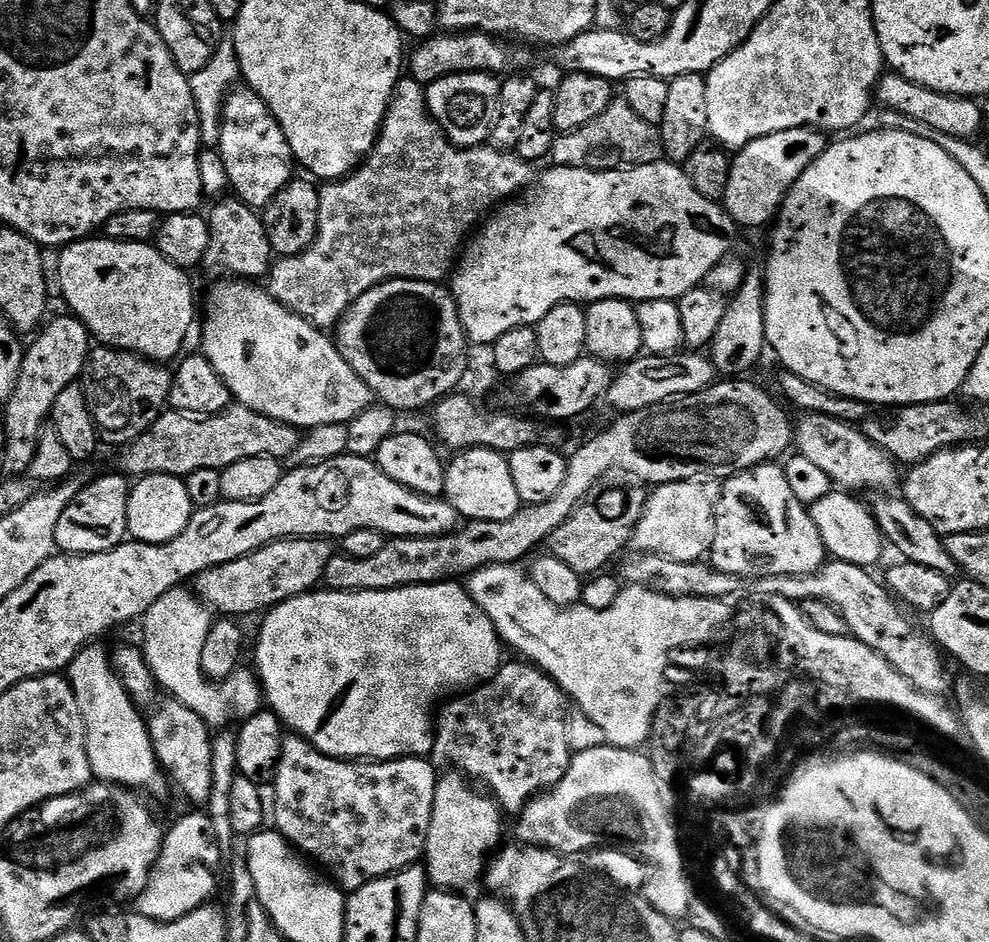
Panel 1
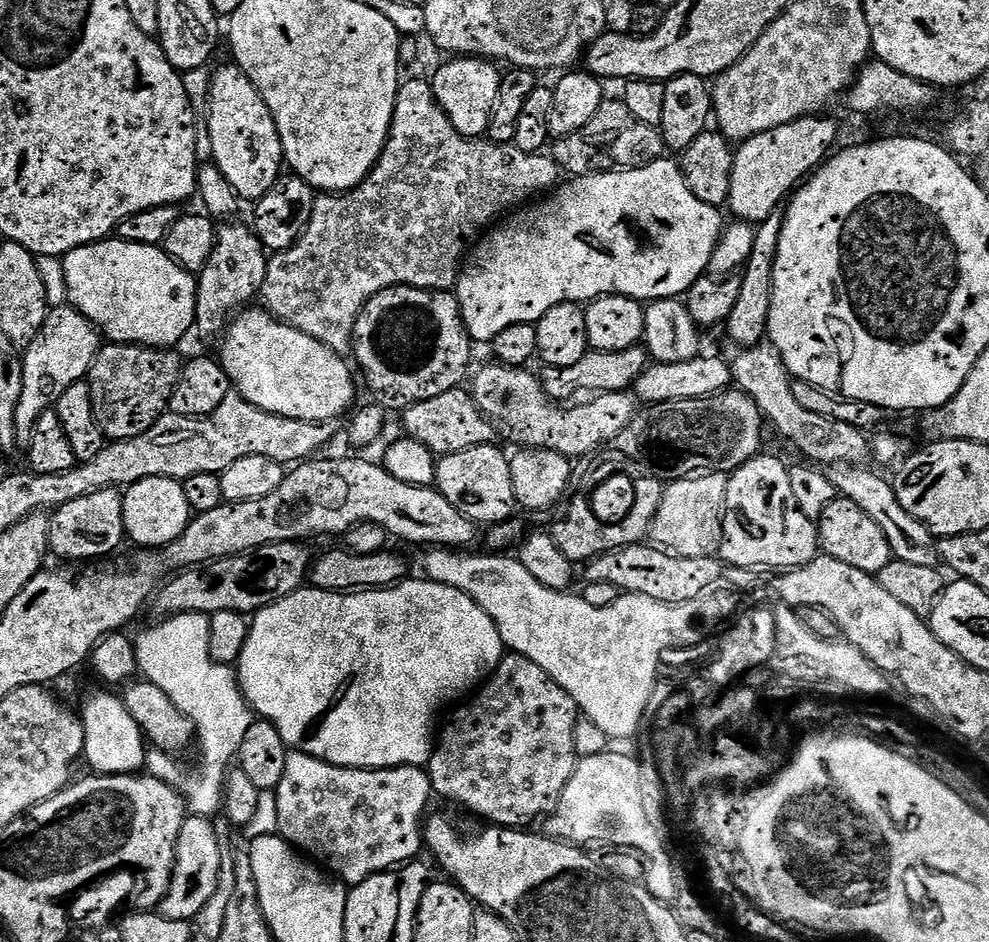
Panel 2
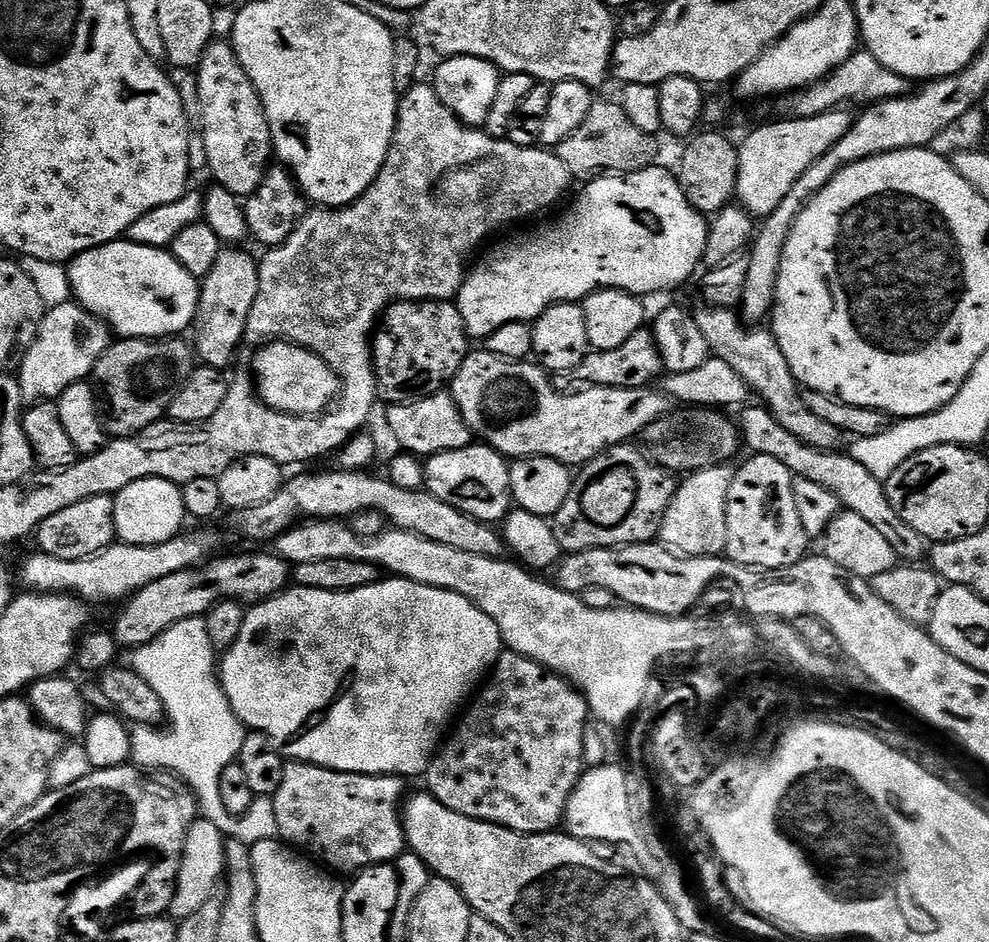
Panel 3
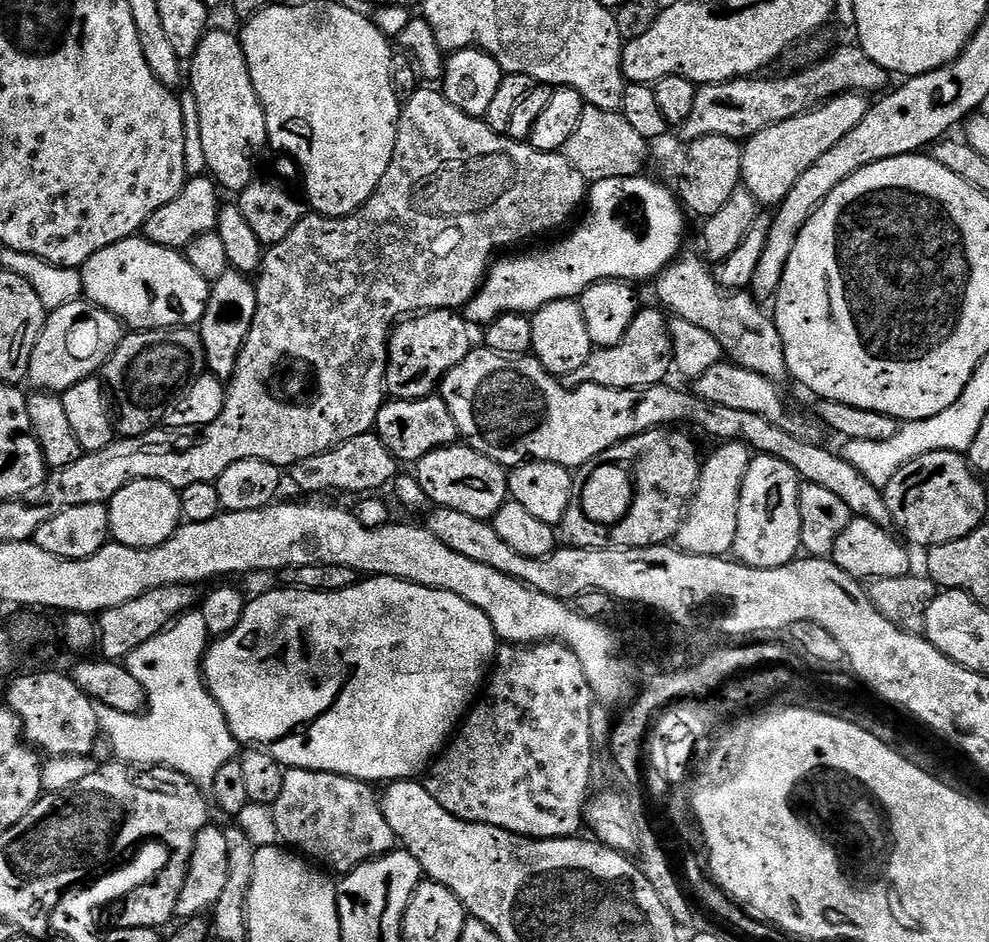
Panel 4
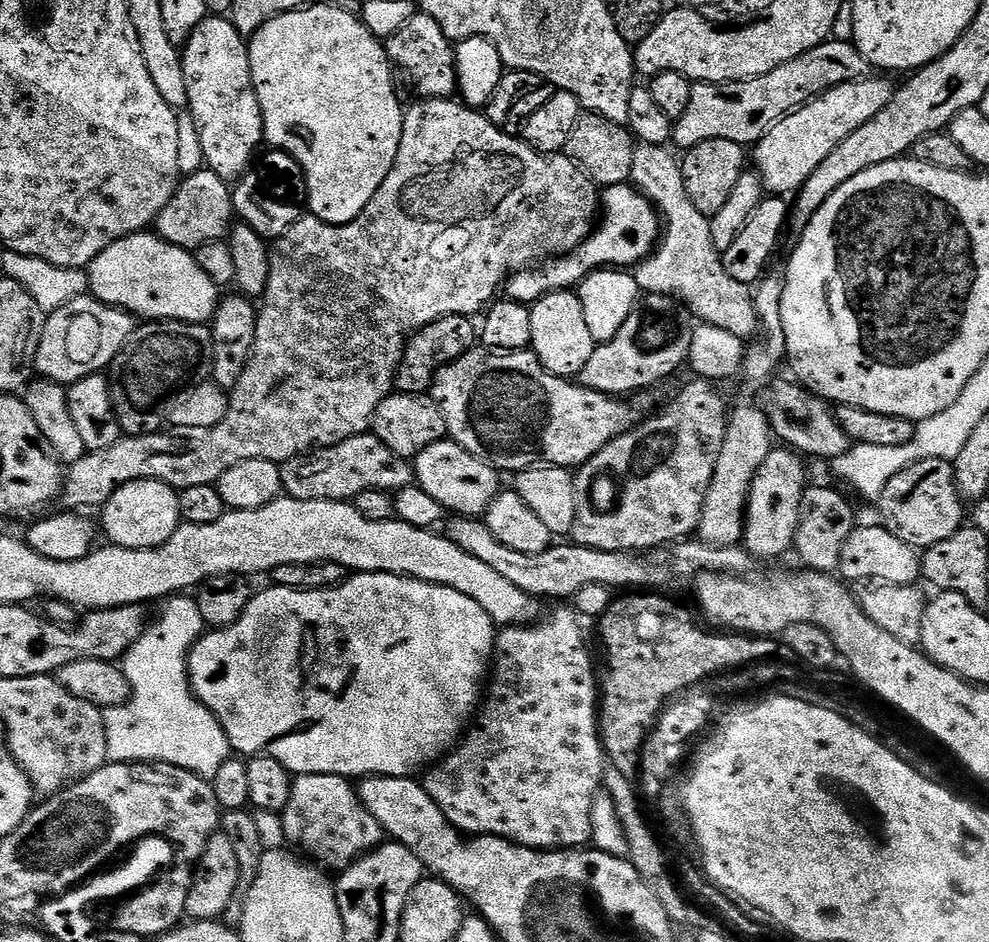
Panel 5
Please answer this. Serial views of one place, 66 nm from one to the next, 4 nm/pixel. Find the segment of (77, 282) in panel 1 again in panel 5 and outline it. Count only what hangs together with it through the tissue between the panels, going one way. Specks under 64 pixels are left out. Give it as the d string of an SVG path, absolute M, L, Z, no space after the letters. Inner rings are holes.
M148 230L136 232L106 246L106 250L102 250L102 254L98 254L98 258L92 260L86 271L91 295L103 304L112 308L122 308L144 322L181 320L187 324L207 325L216 313L218 289L202 271L202 266L198 266L195 255L189 249L167 244L161 236Z

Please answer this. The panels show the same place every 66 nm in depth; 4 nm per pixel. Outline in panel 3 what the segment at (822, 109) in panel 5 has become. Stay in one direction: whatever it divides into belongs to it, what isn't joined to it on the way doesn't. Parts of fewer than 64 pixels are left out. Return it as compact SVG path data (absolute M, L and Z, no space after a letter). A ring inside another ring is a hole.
M837 110L801 120L776 118L773 124L754 129L744 144L742 140L739 145L736 194L742 207L754 218L769 216L781 204L782 198L786 198L794 182L798 182L798 177L813 162L818 162L818 158L822 158L822 154L826 154L842 134L846 134L846 130L850 130L854 116L848 112L851 111Z

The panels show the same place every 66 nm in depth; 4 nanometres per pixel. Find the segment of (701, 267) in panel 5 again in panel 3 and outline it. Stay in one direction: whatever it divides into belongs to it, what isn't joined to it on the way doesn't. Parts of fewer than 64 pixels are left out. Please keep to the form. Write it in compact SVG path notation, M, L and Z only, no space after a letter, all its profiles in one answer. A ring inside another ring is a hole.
M703 307L695 309L694 315L698 322L698 330L706 334L709 353L715 359L734 366L734 370L738 370L738 374L742 374L742 378L748 383L749 389L764 399L761 400L763 407L767 408L774 418L778 418L778 422L782 422L782 426L786 426L786 430L790 430L794 438L815 448L835 449L839 445L836 443L842 440L842 433L830 426L830 422L822 422L818 414L810 414L798 391L794 374L786 362L786 354L782 354L771 331L764 326L749 326L733 309Z

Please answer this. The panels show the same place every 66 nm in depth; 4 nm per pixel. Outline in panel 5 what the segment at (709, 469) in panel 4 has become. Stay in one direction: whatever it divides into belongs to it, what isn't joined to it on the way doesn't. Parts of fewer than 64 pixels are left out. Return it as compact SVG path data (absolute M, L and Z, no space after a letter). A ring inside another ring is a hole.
M740 404L731 409L728 432L724 435L722 450L714 466L714 478L706 494L704 513L700 516L699 539L713 548L731 548L743 541L752 480L762 462L766 462L768 455L774 451L774 433L768 425L768 415L763 408L752 404Z

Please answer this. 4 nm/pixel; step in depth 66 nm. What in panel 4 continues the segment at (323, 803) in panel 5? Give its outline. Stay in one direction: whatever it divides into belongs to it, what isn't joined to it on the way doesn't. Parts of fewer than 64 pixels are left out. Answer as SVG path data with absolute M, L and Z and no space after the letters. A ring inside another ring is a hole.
M289 768L284 773L278 802L271 804L270 812L272 812L272 824L276 827L277 834L285 840L281 841L289 849L303 854L309 861L325 869L333 868L333 870L328 869L333 873L352 872L359 864L364 864L367 860L376 860L393 851L398 844L394 830L390 828L390 822L386 822L386 814L382 812L377 789L365 781L355 780L349 776L339 776L333 772Z

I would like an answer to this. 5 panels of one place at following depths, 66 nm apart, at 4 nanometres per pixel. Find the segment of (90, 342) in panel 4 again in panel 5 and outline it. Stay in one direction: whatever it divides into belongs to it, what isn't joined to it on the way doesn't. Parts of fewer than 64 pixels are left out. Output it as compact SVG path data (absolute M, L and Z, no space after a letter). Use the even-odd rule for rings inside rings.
M91 294L74 298L74 302L66 302L66 306L47 313L42 338L36 351L35 375L67 386L87 376L103 373L111 365L112 359L120 353L122 346L126 346L126 342L137 327L137 321L132 313L122 308L112 308L108 304L103 304Z

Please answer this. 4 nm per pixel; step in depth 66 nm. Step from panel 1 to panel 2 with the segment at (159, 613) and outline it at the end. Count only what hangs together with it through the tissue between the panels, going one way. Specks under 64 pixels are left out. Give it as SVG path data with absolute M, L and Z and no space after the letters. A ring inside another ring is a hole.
M183 612L156 623L160 624L146 629L140 637L135 637L137 666L143 679L158 686L158 690L162 690L162 694L166 694L166 698L170 698L170 702L174 702L174 706L182 710L182 714L192 724L198 744L200 740L200 760L204 765L197 770L196 776L190 777L189 780L175 781L174 787L185 801L190 802L191 815L212 818L221 811L225 775L230 765L240 755L242 738L246 738L246 730L250 730L254 713L242 694L237 673L229 665L219 664L214 662L214 658L210 658L210 619L205 613Z

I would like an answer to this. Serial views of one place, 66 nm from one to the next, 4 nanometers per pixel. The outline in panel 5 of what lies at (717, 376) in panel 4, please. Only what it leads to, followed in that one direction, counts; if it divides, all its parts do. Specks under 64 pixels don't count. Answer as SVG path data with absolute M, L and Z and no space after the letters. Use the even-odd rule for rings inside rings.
M773 379L763 389L764 397L758 400L759 407L763 408L764 413L768 415L768 425L772 427L775 439L781 445L787 446L805 457L817 456L824 462L830 462L834 458L846 454L850 441L846 430L842 430L842 426L838 426L835 411L820 397L812 395L799 383L793 382L791 379L788 379L789 381L780 379Z

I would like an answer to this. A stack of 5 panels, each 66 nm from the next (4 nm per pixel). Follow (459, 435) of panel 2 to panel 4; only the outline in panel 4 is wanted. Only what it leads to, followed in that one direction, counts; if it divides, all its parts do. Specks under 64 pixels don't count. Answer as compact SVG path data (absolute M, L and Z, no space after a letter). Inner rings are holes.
M438 394L421 400L385 399L378 410L378 418L374 429L388 451L397 461L415 465L416 461L439 448L451 448L457 443L458 433L454 426L454 414L450 414L450 406Z

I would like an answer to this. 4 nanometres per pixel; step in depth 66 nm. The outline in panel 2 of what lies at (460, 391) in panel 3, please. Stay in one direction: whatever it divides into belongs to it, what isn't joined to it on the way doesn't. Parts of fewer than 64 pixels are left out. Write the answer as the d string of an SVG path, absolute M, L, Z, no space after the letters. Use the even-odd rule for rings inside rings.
M491 362L476 377L473 375L470 395L487 420L496 426L501 437L520 448L545 448L569 458L588 456L603 444L611 445L638 411L635 395L628 392L602 392L591 397L589 404L561 406L550 402L541 380L527 367L510 368Z

